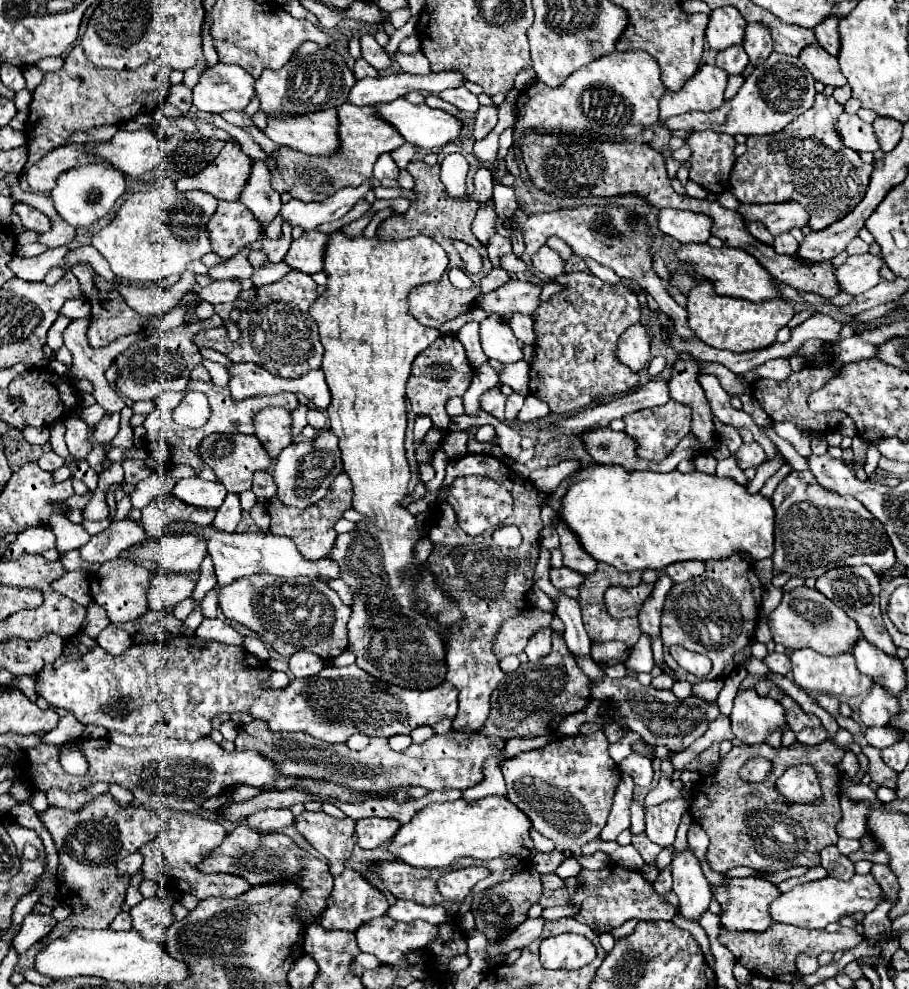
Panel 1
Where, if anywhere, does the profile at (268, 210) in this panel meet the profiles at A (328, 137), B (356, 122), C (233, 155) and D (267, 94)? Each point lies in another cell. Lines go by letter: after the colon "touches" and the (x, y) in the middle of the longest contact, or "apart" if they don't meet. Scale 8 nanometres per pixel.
A: apart
B: touches (270, 186)
C: touches (247, 181)
D: apart

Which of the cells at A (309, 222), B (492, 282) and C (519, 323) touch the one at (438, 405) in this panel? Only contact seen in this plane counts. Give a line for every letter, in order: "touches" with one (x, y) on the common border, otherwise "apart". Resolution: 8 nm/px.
A: apart
B: apart
C: apart

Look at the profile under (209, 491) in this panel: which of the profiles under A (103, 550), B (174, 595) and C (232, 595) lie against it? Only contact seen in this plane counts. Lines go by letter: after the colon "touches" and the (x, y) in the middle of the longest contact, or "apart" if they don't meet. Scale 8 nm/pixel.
A: apart
B: apart
C: apart

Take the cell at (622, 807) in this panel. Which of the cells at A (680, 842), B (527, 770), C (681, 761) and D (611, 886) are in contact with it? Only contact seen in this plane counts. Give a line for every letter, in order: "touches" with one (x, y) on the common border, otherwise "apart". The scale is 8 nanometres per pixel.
A: apart
B: touches (611, 805)
C: apart
D: apart

